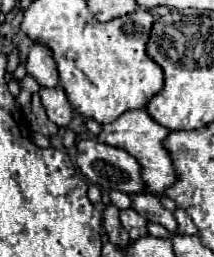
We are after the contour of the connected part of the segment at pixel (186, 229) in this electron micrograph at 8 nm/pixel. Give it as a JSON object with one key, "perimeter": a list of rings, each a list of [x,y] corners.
{"perimeter":[[[177,210],[175,212],[175,220],[177,220],[177,230],[181,234],[197,234],[197,228],[193,224],[193,220],[189,218],[189,214],[185,214],[185,210]]]}

